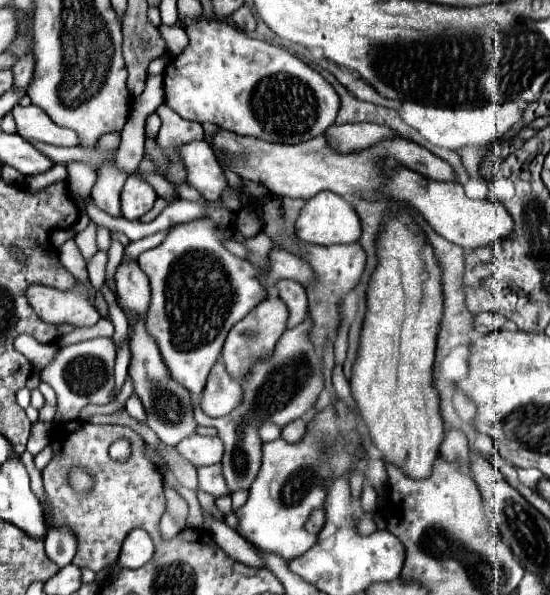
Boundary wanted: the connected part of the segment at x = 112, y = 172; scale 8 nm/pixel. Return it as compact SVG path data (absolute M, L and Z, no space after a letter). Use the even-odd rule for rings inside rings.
M107 162L97 170L97 182L93 186L93 202L97 208L107 212L113 218L121 218L121 204L119 194L127 180L127 174L121 172L115 162Z

